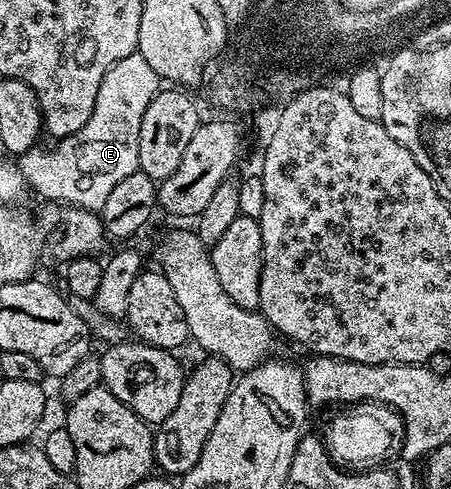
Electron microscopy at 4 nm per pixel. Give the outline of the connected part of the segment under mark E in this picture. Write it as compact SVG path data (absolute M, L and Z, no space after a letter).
M138 51L128 54L128 58L120 58L120 62L104 74L100 94L96 94L96 106L92 106L92 118L88 118L80 130L57 141L51 152L41 152L41 147L35 146L17 157L25 187L31 193L39 192L46 200L54 200L50 202L98 212L113 188L128 178L128 174L139 171L140 121L144 110L148 110L148 102L152 102L159 91L156 70L144 62Z

